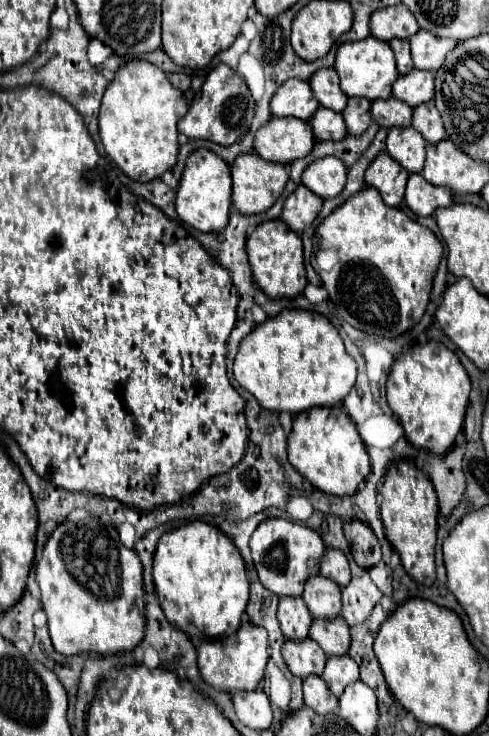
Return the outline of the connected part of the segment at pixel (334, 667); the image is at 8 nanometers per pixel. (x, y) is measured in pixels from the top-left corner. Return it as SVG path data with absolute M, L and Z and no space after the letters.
M348 654L328 658L326 670L324 670L324 674L322 674L324 682L328 684L328 688L330 688L330 692L332 692L334 696L342 696L344 688L346 688L348 684L356 682L358 676L360 676L360 674L358 674L358 664L356 664Z

